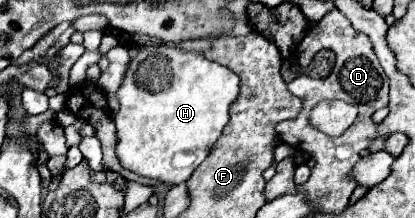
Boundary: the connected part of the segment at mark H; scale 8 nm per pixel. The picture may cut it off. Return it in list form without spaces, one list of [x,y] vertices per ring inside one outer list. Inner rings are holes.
[[[168,44],[148,46],[146,52],[150,52],[150,56],[144,62],[136,58],[130,62],[124,84],[118,90],[120,110],[114,114],[118,136],[116,156],[122,168],[132,170],[144,178],[160,180],[164,184],[180,184],[192,176],[192,172],[204,162],[204,158],[210,154],[212,146],[220,138],[222,128],[228,124],[228,108],[240,92],[240,80],[226,66],[208,62],[200,52],[184,52]],[[164,62],[168,64],[170,80],[160,92],[150,92],[144,86],[156,86],[156,66],[162,66]]]

